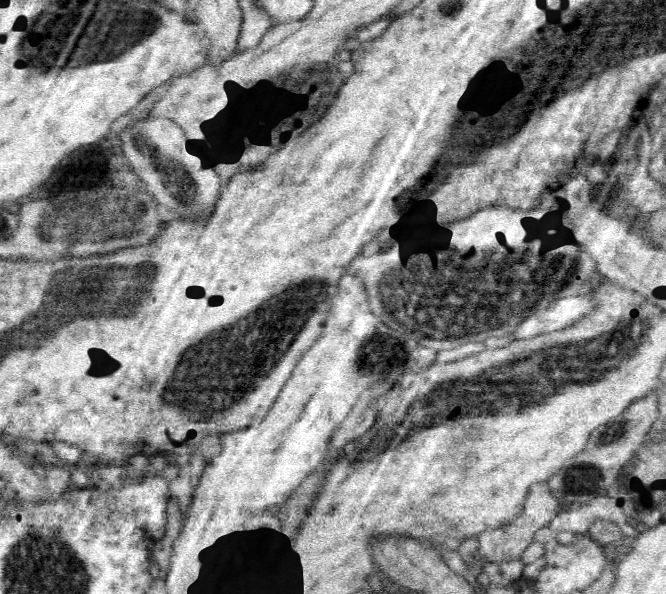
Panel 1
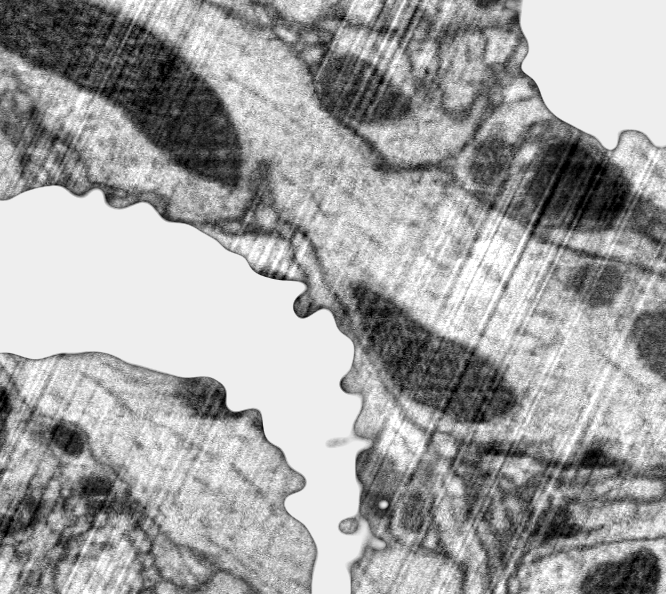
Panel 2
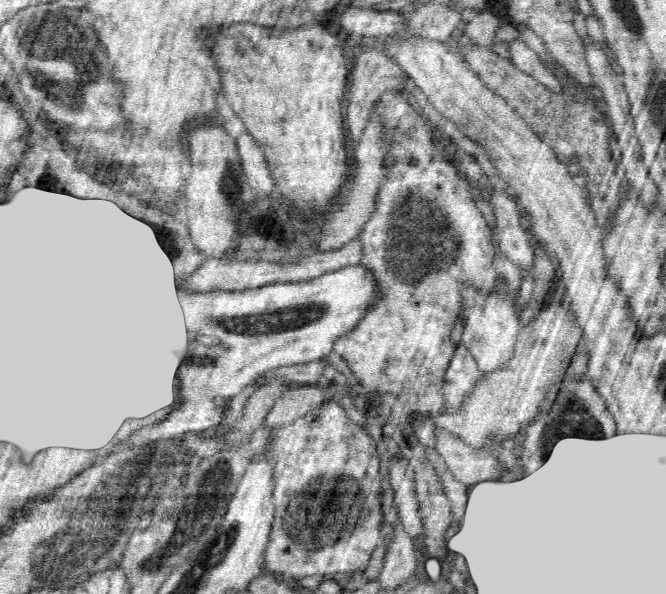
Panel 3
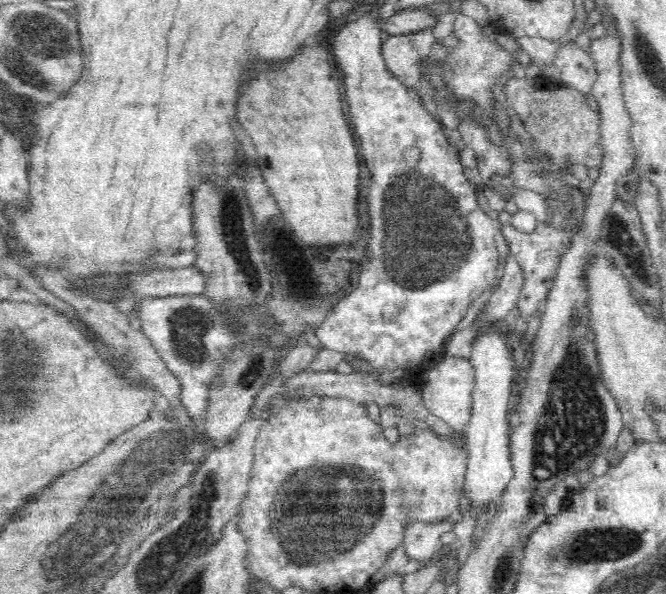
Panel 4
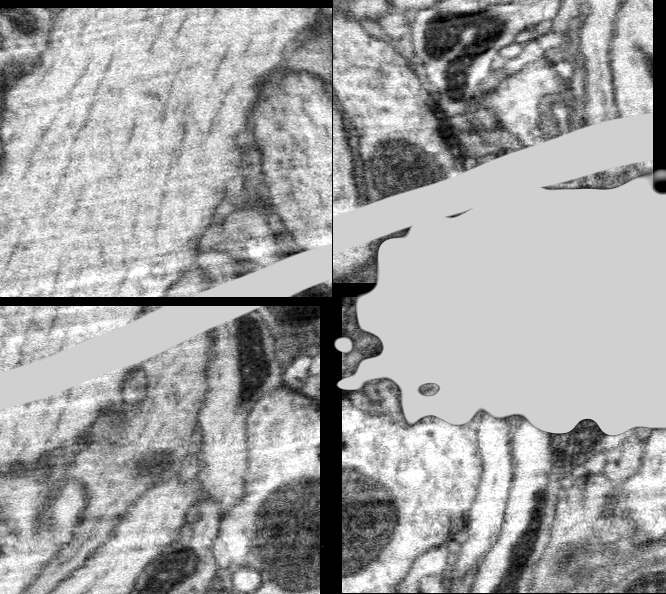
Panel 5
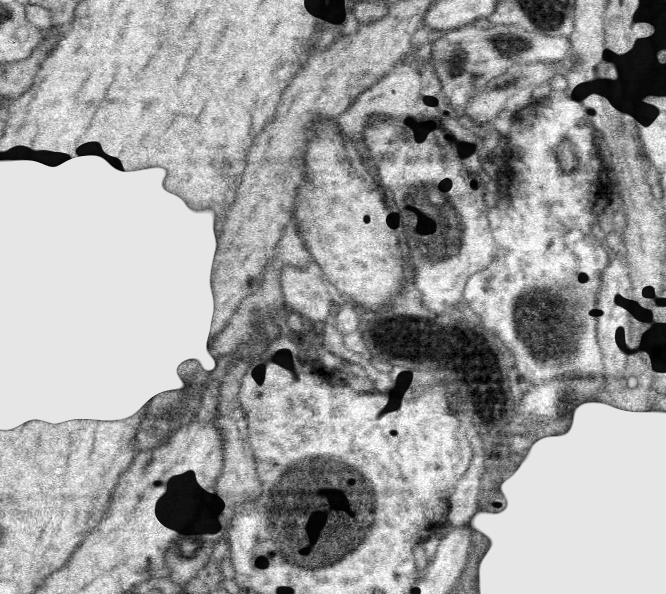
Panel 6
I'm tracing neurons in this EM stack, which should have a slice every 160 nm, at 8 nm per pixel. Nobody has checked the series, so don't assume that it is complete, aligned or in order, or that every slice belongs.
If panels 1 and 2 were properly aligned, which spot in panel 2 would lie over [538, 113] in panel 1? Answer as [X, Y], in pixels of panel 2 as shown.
[127, 113]

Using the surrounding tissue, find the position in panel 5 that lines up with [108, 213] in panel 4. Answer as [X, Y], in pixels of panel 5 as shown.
[101, 206]

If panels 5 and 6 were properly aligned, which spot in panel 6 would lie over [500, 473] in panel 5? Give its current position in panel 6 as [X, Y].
[488, 464]

